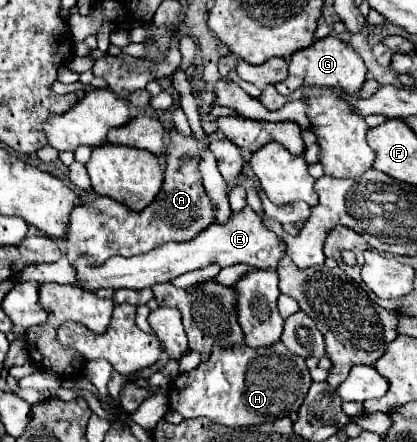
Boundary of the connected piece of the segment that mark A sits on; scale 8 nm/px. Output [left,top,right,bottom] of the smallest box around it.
[65,128,215,266]

